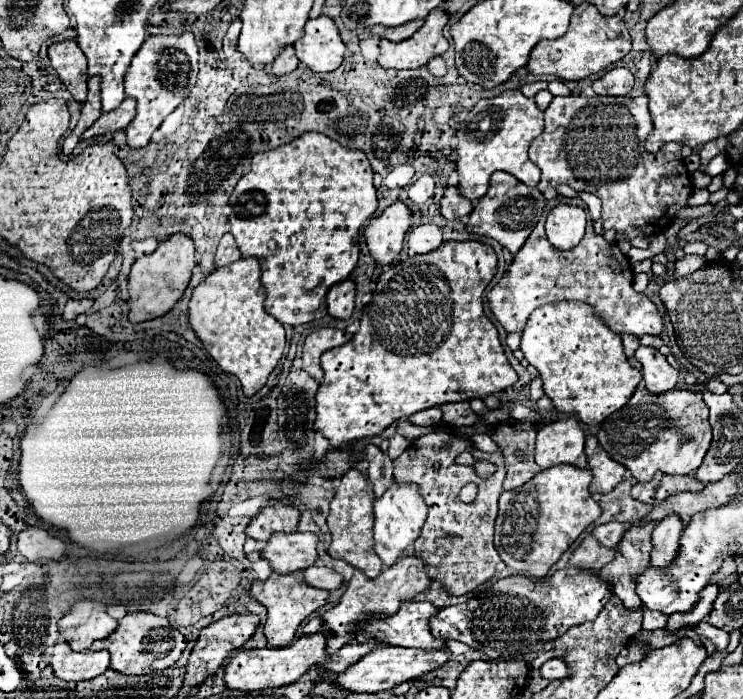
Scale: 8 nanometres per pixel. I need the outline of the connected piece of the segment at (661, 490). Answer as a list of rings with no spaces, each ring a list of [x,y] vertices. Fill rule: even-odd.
[[[664,475],[658,489],[656,489],[656,501],[664,501],[666,497],[680,493],[680,491],[702,491],[704,483],[700,483],[692,475]]]

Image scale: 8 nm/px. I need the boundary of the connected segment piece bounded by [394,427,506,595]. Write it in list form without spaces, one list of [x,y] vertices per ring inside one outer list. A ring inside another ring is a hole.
[[[440,427],[440,431],[434,431],[434,433],[428,433],[428,435],[420,437],[420,439],[416,439],[398,459],[394,459],[394,481],[416,483],[418,489],[420,489],[420,495],[424,497],[424,503],[428,505],[428,519],[424,523],[422,535],[414,543],[414,553],[416,553],[416,557],[420,557],[424,561],[426,575],[432,581],[440,581],[442,587],[448,593],[464,595],[464,593],[476,589],[478,585],[490,581],[494,571],[496,571],[496,565],[500,563],[500,555],[496,553],[492,537],[494,537],[494,519],[496,519],[496,513],[498,513],[498,497],[502,493],[502,481],[506,477],[506,465],[504,465],[502,455],[490,455],[490,453],[482,453],[482,451],[474,449],[472,443],[468,439],[460,437],[456,431],[458,431],[456,427]],[[462,451],[470,451],[476,461],[490,461],[498,469],[488,479],[482,479],[482,477],[476,475],[474,467],[454,463],[456,455],[460,455]],[[436,461],[440,463],[440,469],[432,469],[432,465]],[[466,483],[476,483],[478,485],[478,497],[476,497],[476,501],[472,505],[466,505],[466,503],[462,503],[458,499],[460,487],[464,487]]]

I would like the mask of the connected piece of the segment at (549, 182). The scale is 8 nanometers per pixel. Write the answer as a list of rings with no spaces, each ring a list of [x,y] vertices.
[[[568,95],[554,97],[544,111],[544,133],[530,143],[530,159],[542,169],[542,179],[538,183],[540,191],[546,187],[570,185],[576,191],[590,191],[602,201],[602,223],[604,229],[614,229],[618,233],[634,237],[652,237],[664,233],[676,213],[686,207],[686,199],[692,193],[692,179],[682,161],[682,145],[668,145],[668,155],[652,155],[644,149],[646,135],[650,133],[650,113],[648,97],[584,97]]]

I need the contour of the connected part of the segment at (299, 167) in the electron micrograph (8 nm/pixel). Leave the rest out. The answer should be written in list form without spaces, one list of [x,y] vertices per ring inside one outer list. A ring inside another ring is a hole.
[[[304,133],[296,141],[272,151],[256,153],[252,169],[230,195],[230,233],[242,257],[256,257],[266,289],[264,309],[282,325],[302,325],[326,315],[326,293],[332,285],[350,277],[358,263],[360,229],[370,221],[378,207],[372,185],[372,167],[362,151],[342,147],[322,133]]]

